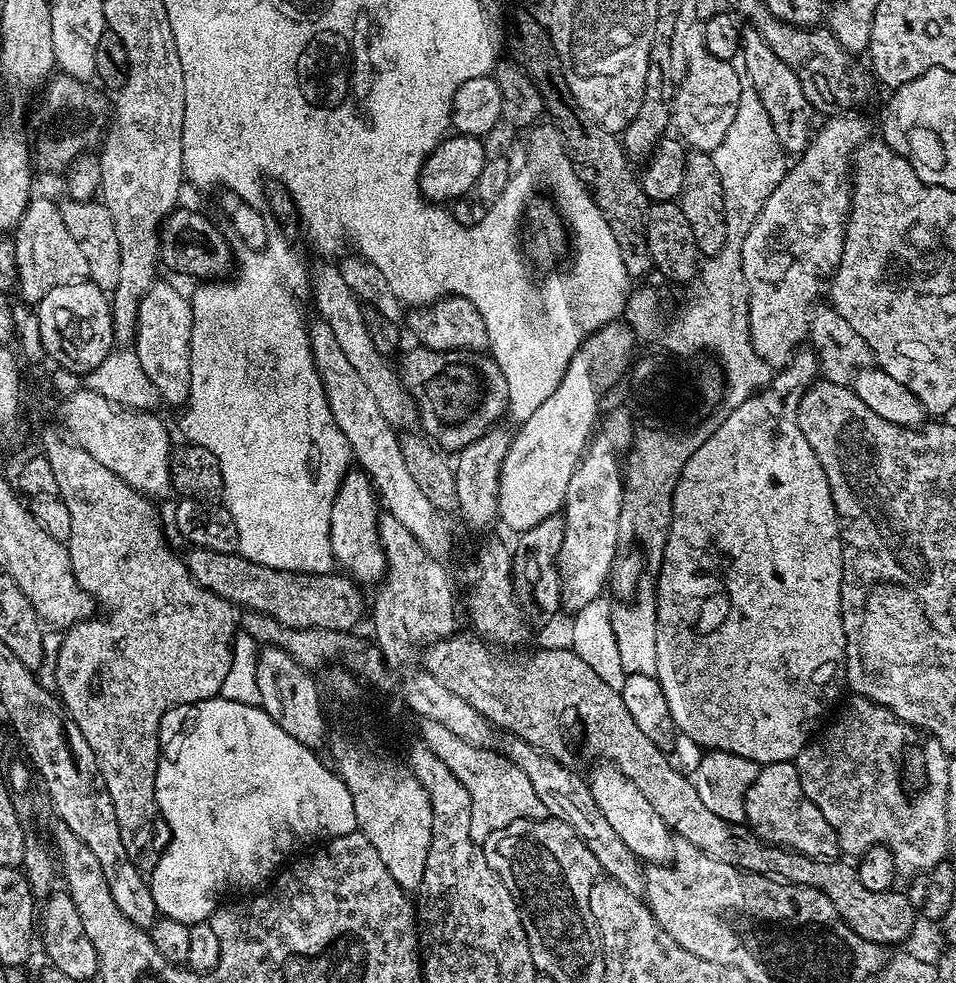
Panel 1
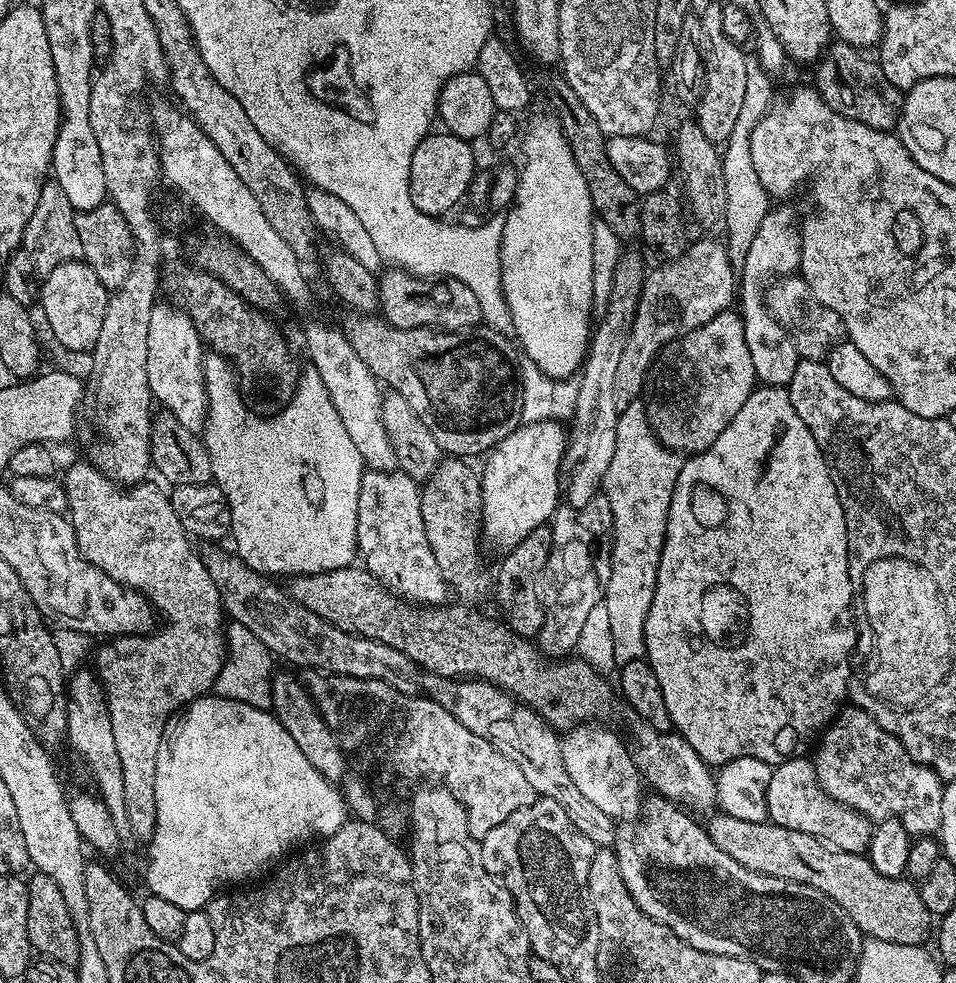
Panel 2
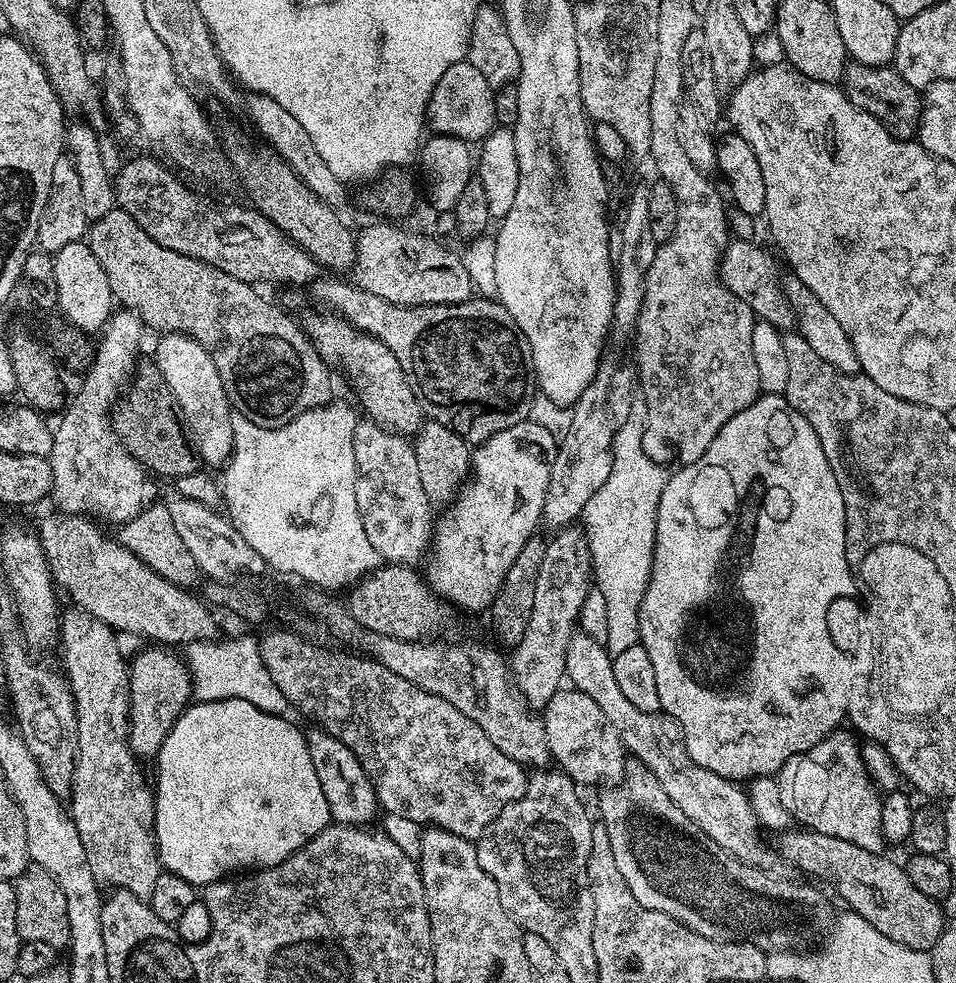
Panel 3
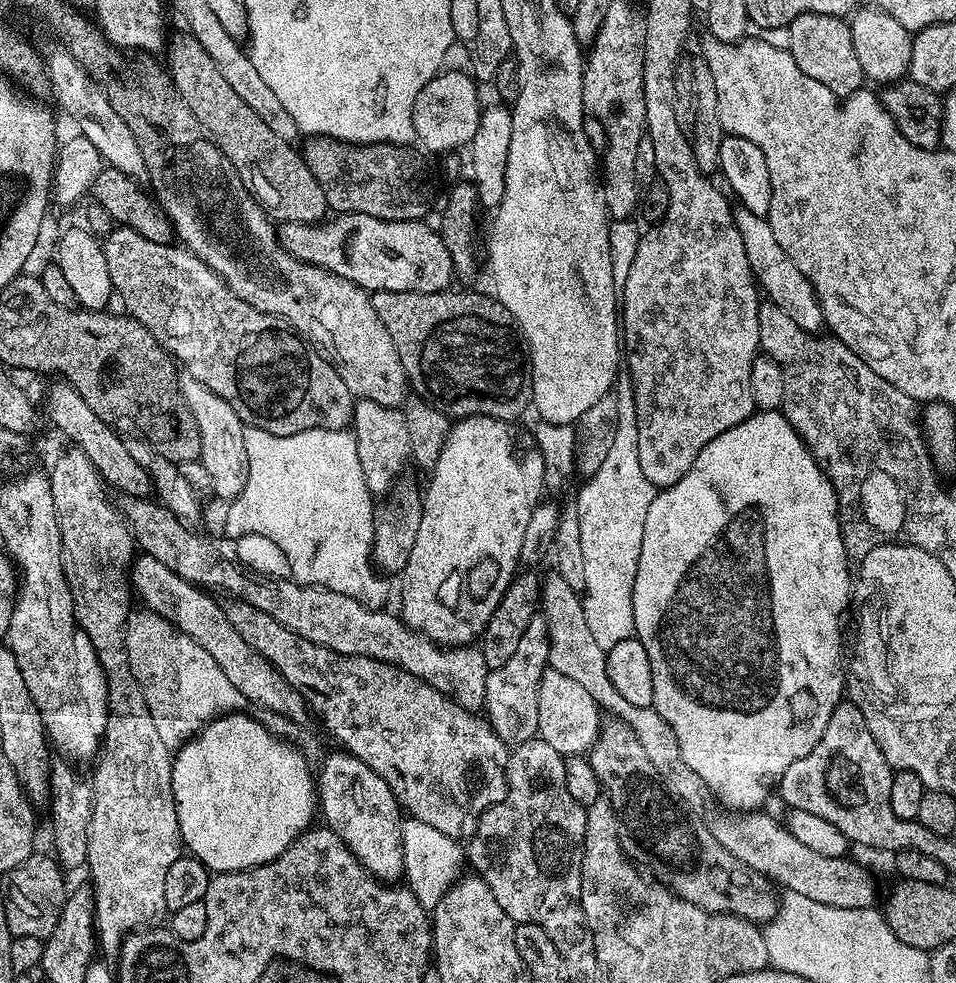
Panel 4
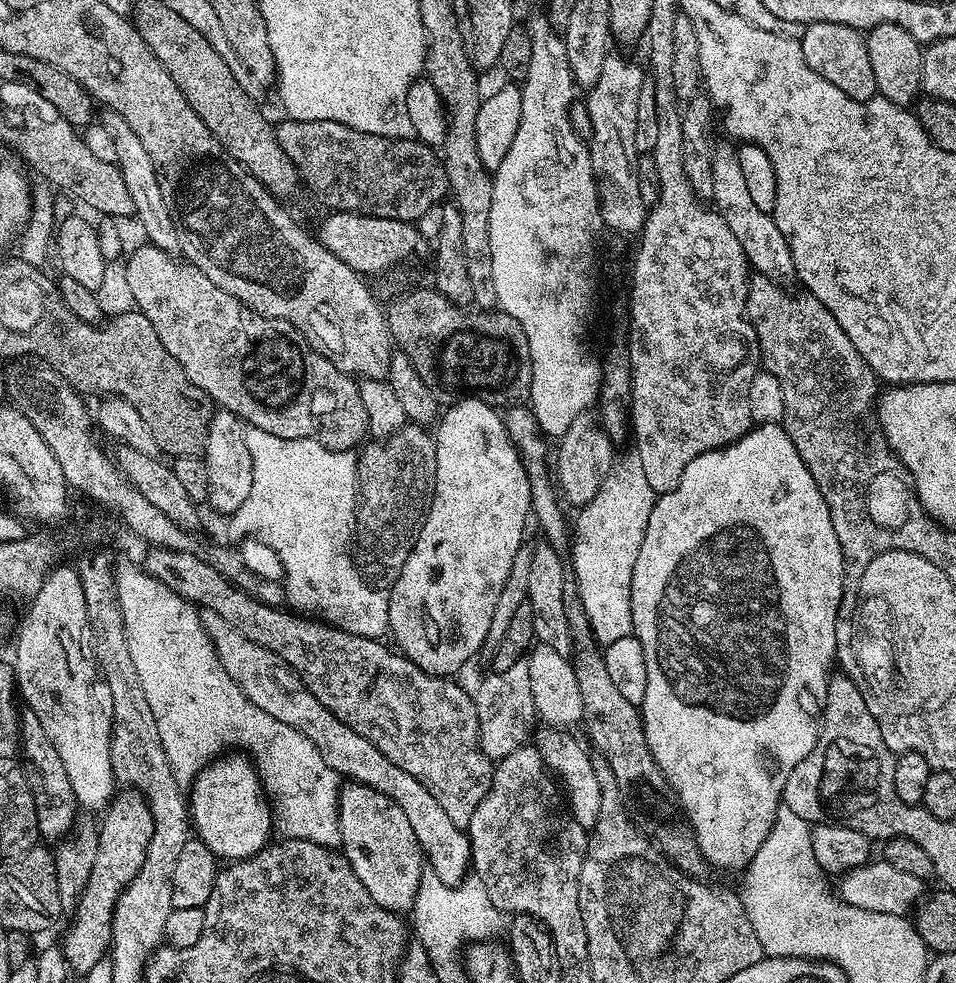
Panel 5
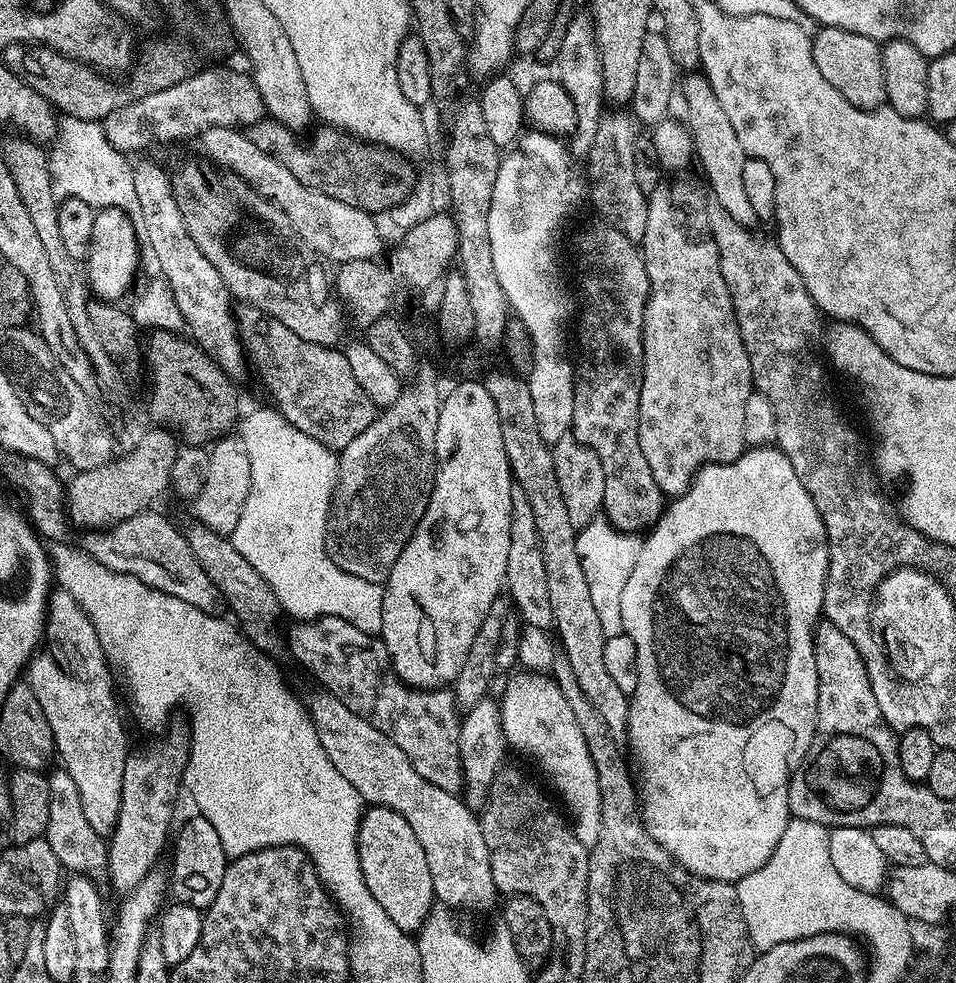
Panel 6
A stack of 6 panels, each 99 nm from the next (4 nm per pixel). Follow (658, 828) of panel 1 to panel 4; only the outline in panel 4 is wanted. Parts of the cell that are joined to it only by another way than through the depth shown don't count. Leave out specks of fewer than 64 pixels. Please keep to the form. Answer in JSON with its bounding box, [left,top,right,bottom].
[538,668,602,758]

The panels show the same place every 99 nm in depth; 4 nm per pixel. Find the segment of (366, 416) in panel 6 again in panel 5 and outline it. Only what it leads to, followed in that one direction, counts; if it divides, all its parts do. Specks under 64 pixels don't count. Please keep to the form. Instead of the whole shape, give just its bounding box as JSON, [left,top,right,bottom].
[124,242,369,452]

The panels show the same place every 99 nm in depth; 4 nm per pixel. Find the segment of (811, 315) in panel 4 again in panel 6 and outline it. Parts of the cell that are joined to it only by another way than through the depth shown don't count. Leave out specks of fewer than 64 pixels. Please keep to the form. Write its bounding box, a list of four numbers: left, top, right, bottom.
[683,74,757,226]

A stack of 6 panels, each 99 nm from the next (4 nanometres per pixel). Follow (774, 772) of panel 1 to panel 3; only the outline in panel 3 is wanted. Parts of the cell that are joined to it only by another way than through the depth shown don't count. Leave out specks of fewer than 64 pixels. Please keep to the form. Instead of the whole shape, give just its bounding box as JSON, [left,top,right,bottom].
[778,731,886,853]

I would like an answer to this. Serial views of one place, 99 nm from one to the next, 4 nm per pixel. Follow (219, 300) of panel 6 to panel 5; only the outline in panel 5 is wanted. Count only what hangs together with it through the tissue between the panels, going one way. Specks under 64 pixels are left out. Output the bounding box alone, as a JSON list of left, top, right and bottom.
[106,114,178,253]

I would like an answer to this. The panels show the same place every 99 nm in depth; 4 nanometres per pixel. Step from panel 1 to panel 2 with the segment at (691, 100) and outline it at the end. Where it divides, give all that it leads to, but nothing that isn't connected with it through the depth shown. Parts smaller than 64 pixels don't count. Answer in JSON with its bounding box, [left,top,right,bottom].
[694,2,750,146]

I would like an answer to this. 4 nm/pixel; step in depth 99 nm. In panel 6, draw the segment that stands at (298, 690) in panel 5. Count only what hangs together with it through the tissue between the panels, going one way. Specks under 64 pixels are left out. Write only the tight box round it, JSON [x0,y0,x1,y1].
[306,690,498,911]

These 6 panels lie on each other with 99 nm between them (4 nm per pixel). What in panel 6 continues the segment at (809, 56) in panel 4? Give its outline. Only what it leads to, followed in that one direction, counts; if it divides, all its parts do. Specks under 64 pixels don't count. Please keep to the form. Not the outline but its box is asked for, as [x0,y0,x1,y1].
[812,27,886,110]

